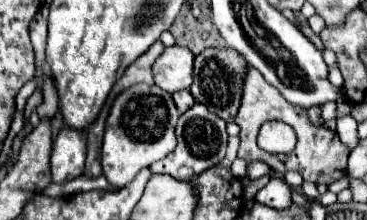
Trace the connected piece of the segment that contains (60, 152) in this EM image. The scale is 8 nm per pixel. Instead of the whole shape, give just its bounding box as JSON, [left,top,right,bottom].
[52,126,86,182]

